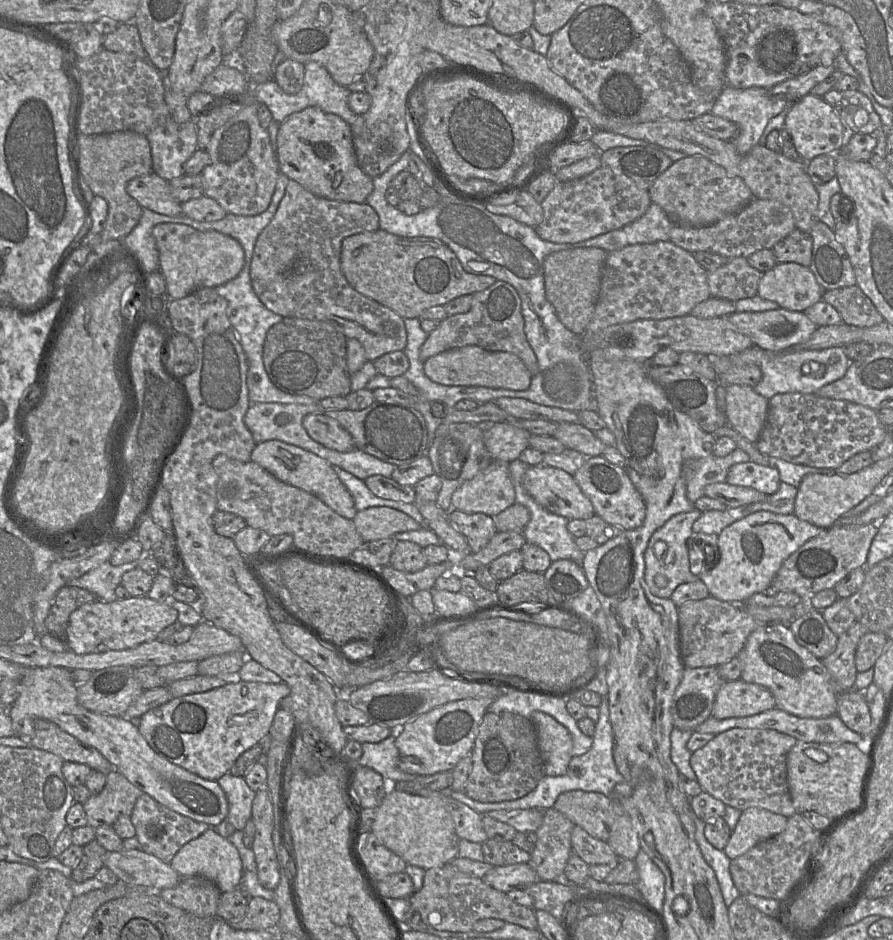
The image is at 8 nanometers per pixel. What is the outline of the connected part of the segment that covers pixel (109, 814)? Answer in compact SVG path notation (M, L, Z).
M116 768L106 777L103 790L83 803L88 825L95 829L113 825L121 815L131 816L137 799L144 793Z

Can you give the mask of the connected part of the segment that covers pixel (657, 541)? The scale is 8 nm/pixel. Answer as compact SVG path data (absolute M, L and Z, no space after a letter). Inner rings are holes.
M694 508L690 512L679 513L671 517L661 528L656 530L648 543L644 554L645 581L651 593L659 598L671 598L674 590L683 583L693 582L698 579L690 571L687 541L693 534L692 526L701 516L702 512ZM661 574L666 578L666 586L659 587L655 577Z

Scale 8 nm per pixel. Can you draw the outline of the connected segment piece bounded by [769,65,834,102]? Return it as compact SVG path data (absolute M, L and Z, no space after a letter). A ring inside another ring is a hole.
M817 66L807 73L776 84L769 89L772 97L794 102L810 93L812 88L822 82L834 71L834 66Z

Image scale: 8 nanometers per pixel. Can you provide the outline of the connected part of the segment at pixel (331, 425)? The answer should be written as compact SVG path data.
M308 414L303 418L302 425L314 441L328 449L348 452L355 448L350 434L325 414Z

